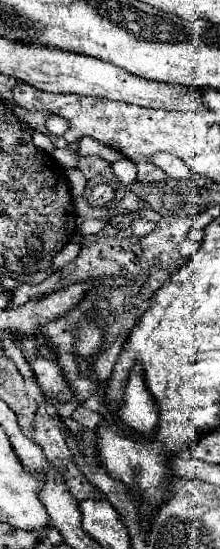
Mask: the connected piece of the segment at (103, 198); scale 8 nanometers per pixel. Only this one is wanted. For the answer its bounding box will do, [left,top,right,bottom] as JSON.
[87,184,115,208]

